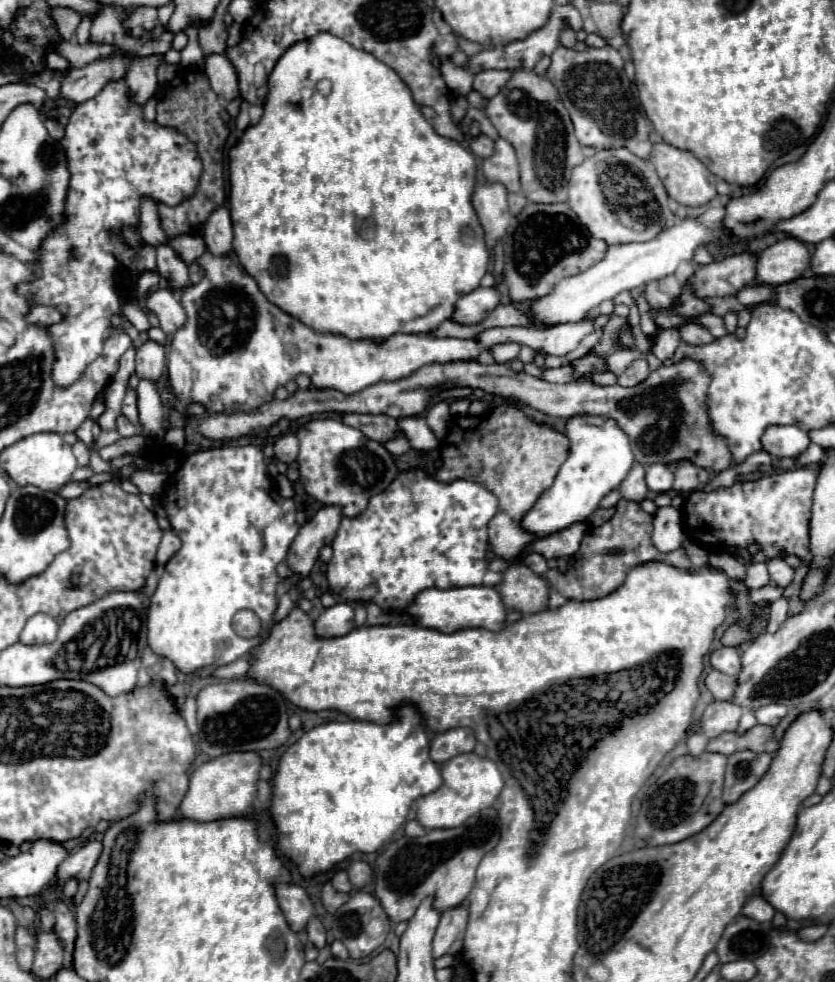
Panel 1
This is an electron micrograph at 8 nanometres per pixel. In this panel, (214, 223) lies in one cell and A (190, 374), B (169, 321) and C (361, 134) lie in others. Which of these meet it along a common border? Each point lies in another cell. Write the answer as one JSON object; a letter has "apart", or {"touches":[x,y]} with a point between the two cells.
{"A":{"touches":[216,255]},"B":"apart","C":{"touches":[232,226]}}

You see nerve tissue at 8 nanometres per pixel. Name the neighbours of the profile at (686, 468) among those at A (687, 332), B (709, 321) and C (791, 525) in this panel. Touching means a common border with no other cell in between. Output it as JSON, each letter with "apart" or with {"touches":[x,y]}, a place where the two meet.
{"A":"apart","B":"apart","C":{"touches":[693,491]}}

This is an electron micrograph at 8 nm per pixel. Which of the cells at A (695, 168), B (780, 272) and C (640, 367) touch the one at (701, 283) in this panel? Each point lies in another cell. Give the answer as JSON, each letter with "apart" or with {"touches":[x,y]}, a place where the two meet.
{"A":"apart","B":{"touches":[755,268]},"C":"apart"}

